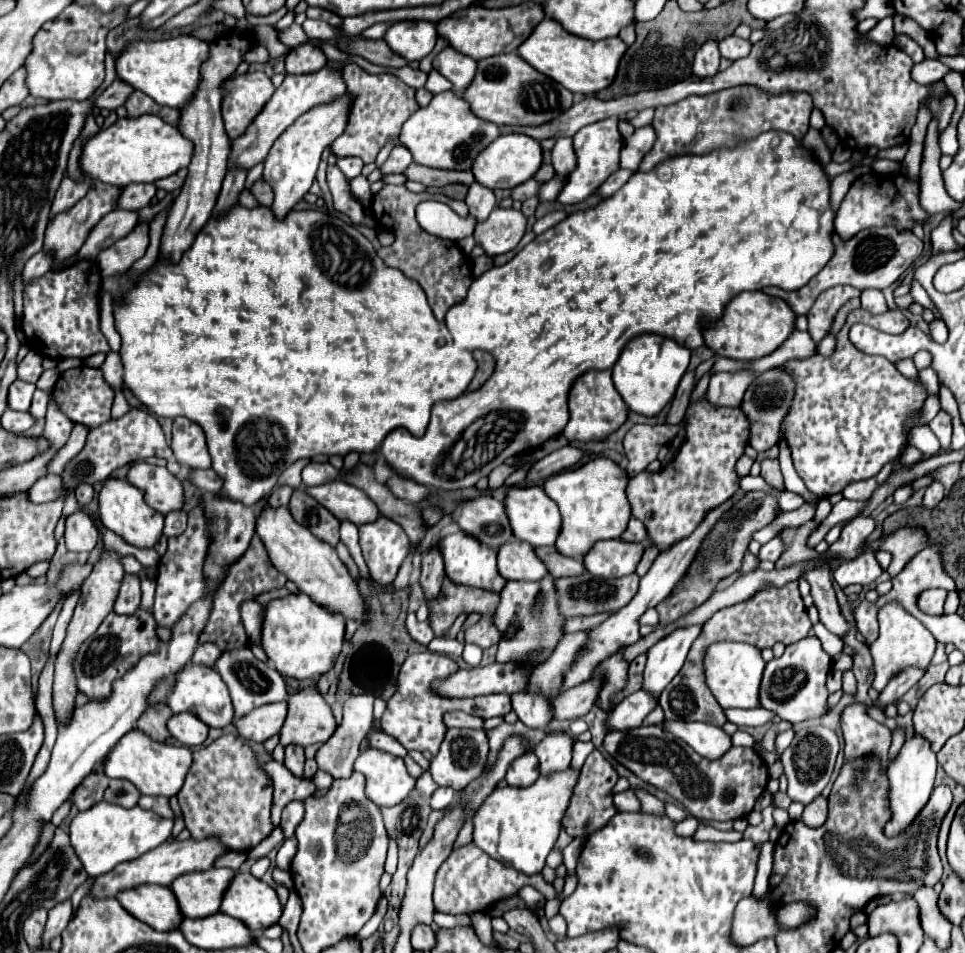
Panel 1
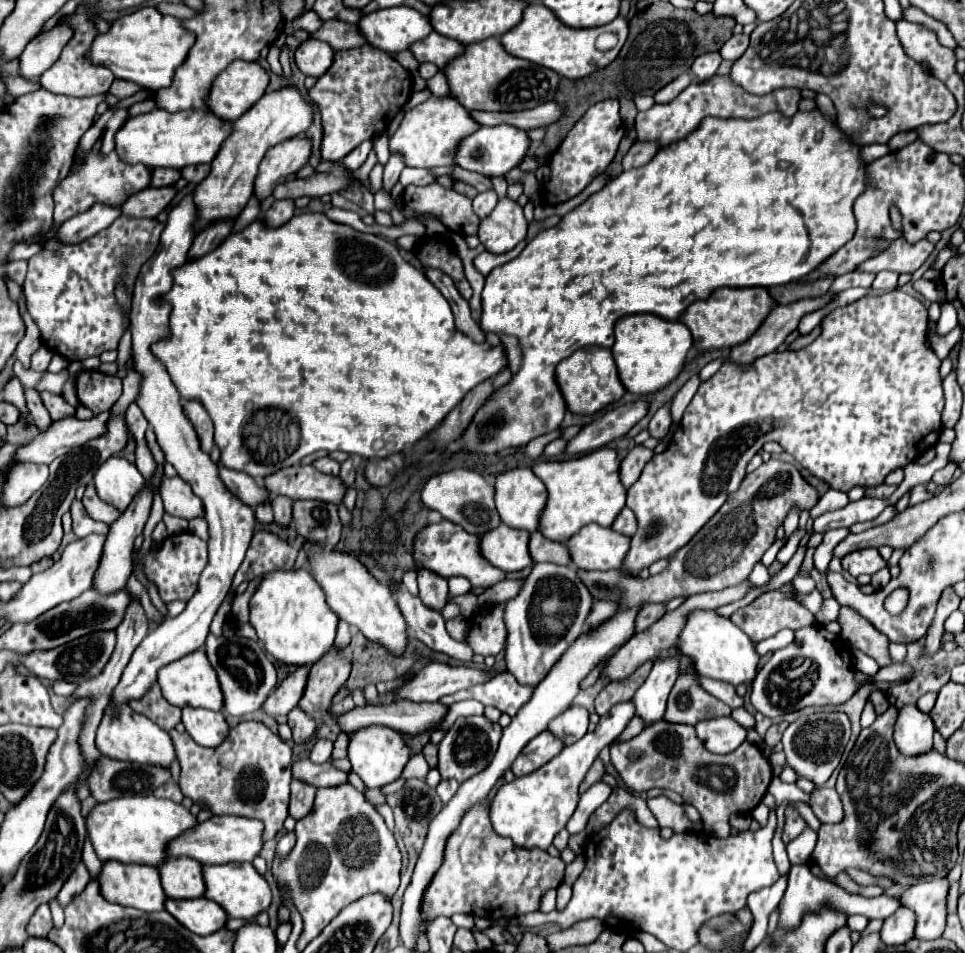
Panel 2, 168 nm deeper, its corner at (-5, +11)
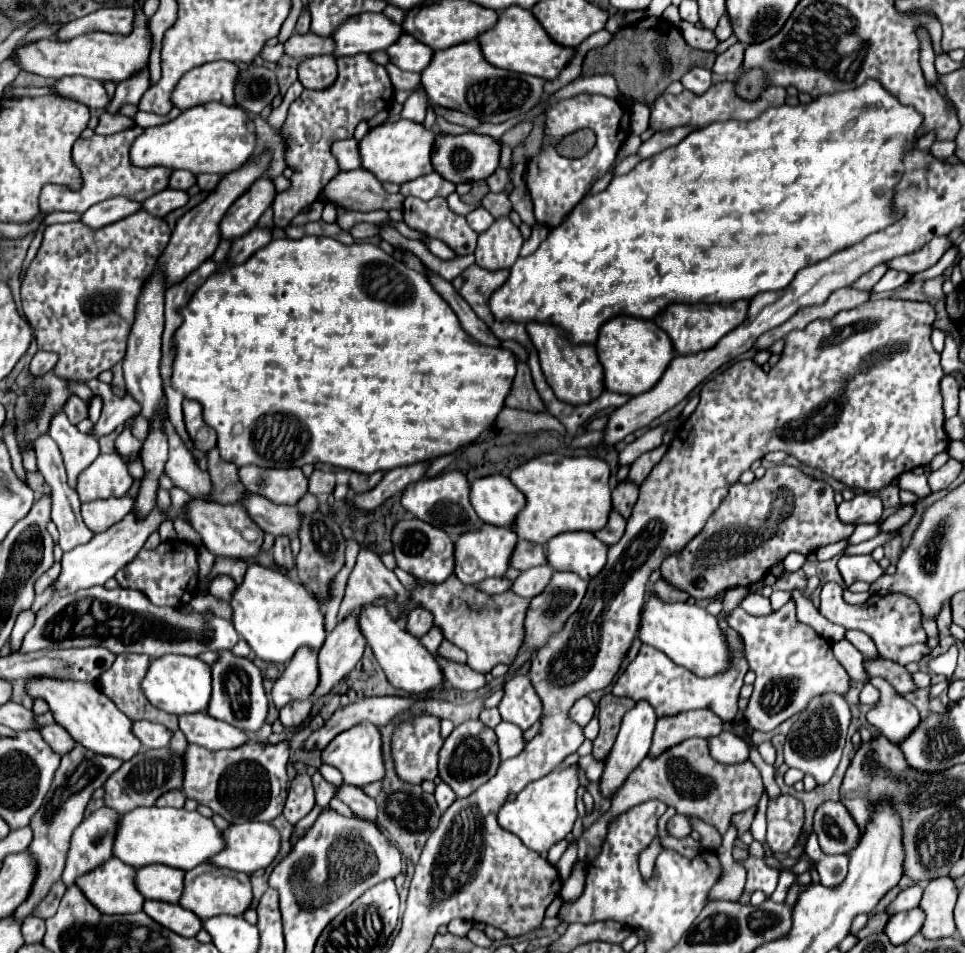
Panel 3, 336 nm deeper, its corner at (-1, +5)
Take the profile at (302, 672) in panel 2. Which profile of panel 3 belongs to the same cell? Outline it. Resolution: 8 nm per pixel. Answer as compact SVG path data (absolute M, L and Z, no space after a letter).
M299 652L285 672L275 680L271 700L277 710L293 700L307 700L319 682L317 652Z

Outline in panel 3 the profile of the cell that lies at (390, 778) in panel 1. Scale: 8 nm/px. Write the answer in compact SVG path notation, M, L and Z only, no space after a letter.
M357 724L355 728L341 732L323 750L323 762L335 766L343 774L345 784L351 784L351 786L363 788L371 782L383 780L385 778L385 762L383 762L383 742L381 742L379 728L373 724Z

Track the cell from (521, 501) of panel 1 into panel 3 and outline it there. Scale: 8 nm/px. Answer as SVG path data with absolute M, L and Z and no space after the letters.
M485 476L471 484L471 504L479 518L495 526L513 526L527 498L505 476Z

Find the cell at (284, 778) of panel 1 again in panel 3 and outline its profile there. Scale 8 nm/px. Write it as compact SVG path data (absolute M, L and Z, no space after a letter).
M341 784L335 792L335 798L343 800L359 818L377 820L377 806L375 800L369 798L361 788L355 788L351 784Z

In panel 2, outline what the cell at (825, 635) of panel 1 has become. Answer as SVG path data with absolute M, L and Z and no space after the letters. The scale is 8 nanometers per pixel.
M811 590L809 594L795 592L795 598L801 602L801 606L807 606L807 610L811 610L813 614L815 614L815 612L819 612L821 602L823 602L823 596L821 596L817 590Z

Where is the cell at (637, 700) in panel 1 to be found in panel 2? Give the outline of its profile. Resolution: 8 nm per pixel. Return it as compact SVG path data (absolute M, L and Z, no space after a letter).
M621 702L621 704L613 706L609 714L601 716L601 720L599 720L599 724L597 724L597 728L593 732L589 732L581 740L565 746L563 752L559 754L559 758L553 758L551 762L547 762L545 766L541 766L539 770L535 770L535 772L531 772L531 774L527 774L523 778L515 778L513 782L505 782L499 788L499 792L493 796L493 800L491 800L491 822L493 822L495 832L501 834L501 836L513 838L513 842L517 846L521 846L521 848L535 848L535 846L539 846L541 850L547 850L551 846L555 834L559 830L563 830L567 820L573 816L573 812L577 808L577 802L579 802L579 784L583 782L583 778L585 778L587 770L591 768L591 764L595 762L595 758L599 756L601 748L609 746L623 732L623 728L627 726L627 722L633 716L635 716L633 702Z

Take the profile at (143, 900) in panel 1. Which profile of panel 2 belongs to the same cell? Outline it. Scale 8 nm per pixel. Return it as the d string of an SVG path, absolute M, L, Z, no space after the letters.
M105 862L101 872L97 874L97 882L101 888L103 898L107 902L117 902L119 906L139 908L143 912L159 912L165 910L165 894L159 880L159 870L155 866L143 866L143 864L123 864L123 862Z

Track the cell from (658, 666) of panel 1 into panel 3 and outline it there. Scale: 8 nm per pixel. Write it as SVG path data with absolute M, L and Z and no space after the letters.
M639 700L627 712L627 716L623 716L617 742L613 744L613 750L611 750L609 758L607 758L605 772L601 776L601 792L605 796L613 796L615 790L619 788L619 784L623 784L623 780L629 776L629 772L639 764L639 760L643 760L643 756L649 754L651 740L653 740L653 730L655 730L655 722L657 722L657 712L655 712L655 708L647 700Z

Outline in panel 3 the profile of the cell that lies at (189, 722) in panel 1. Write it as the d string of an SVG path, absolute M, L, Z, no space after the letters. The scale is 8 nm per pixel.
M197 712L197 714L185 714L179 716L179 728L185 734L189 744L197 744L201 748L207 748L211 752L235 748L239 744L245 744L249 738L239 728L215 720L209 714Z

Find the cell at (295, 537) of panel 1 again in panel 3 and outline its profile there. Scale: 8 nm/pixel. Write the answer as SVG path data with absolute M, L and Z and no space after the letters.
M365 604L357 616L357 624L361 634L365 636L367 644L371 646L379 666L383 668L387 680L395 686L405 690L407 694L423 694L427 690L439 688L443 684L443 674L441 668L435 660L435 656L421 644L419 638L411 636L393 616L385 606L379 604Z

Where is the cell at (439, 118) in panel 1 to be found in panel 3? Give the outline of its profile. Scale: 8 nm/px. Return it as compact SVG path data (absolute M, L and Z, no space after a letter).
M397 120L381 124L361 140L361 156L363 156L363 168L373 172L381 182L395 182L403 184L407 180L415 180L423 174L433 172L431 154L435 148L435 140L441 132L435 128L425 128L423 122L413 120Z

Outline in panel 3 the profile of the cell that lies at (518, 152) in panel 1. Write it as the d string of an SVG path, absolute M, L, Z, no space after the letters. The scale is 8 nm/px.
M465 132L459 136L451 134L439 136L435 146L435 156L431 156L431 162L435 164L435 170L441 176L445 176L445 180L459 184L459 182L479 182L489 178L499 166L499 156L501 156L501 144L495 138L485 134Z

